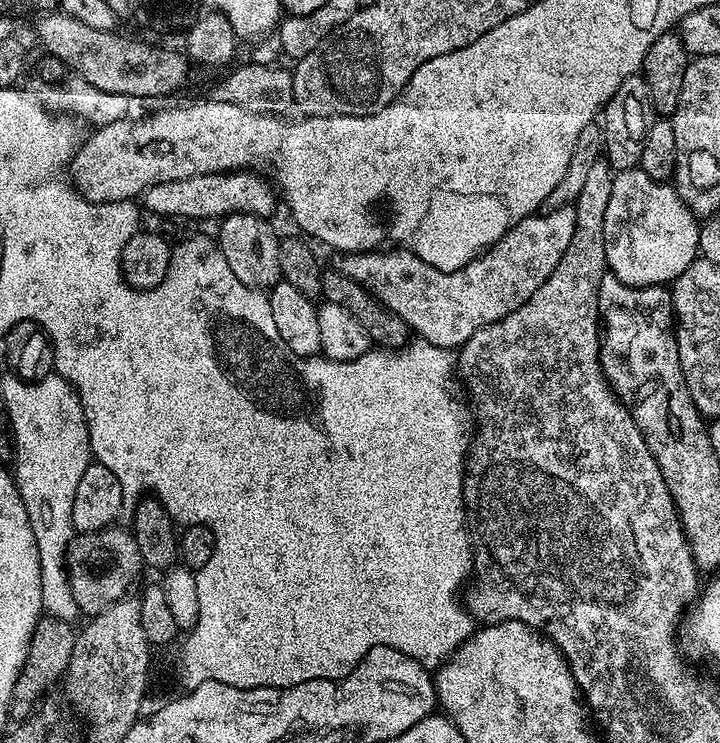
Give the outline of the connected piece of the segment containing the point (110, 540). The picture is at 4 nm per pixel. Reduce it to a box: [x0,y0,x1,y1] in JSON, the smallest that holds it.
[66,526,146,618]

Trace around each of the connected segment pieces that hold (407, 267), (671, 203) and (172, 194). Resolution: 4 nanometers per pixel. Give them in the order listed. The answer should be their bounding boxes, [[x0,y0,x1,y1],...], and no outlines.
[[338,206,574,350],[604,166,700,288],[142,170,278,220]]

